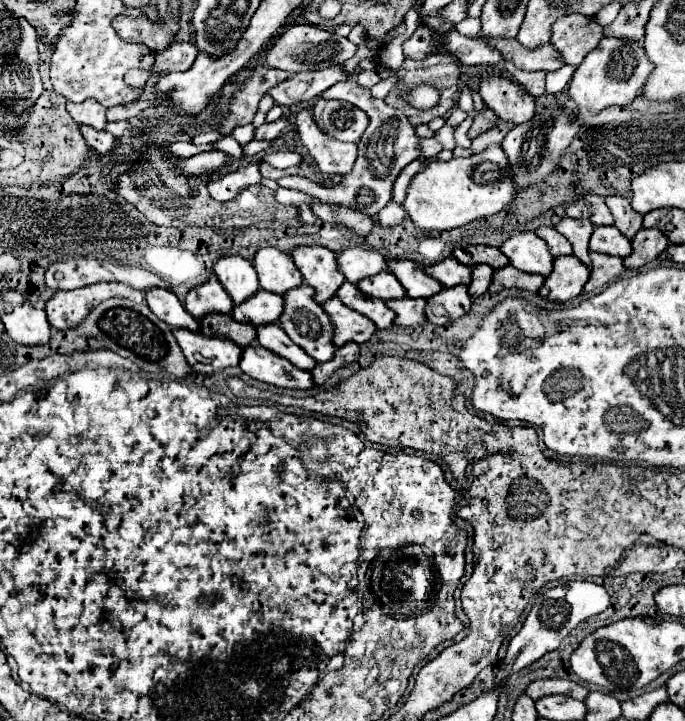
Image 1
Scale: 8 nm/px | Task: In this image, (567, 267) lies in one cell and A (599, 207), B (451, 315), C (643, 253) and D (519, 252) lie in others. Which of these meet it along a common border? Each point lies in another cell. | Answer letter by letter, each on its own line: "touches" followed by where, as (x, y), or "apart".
A: apart
B: apart
C: apart
D: touches (551, 269)

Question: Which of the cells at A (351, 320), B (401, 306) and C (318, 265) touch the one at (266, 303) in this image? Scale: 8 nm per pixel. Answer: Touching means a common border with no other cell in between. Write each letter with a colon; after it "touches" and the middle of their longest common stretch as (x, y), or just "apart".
A: apart
B: apart
C: apart

